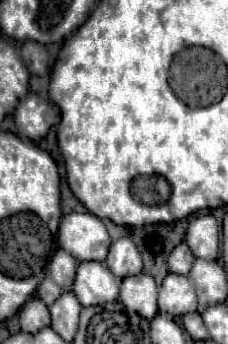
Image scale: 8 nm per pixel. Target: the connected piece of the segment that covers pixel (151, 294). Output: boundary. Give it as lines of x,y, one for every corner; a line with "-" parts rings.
147,273
123,279
119,301
129,311
135,311
145,319
153,319
157,315
157,285
155,285
155,279

